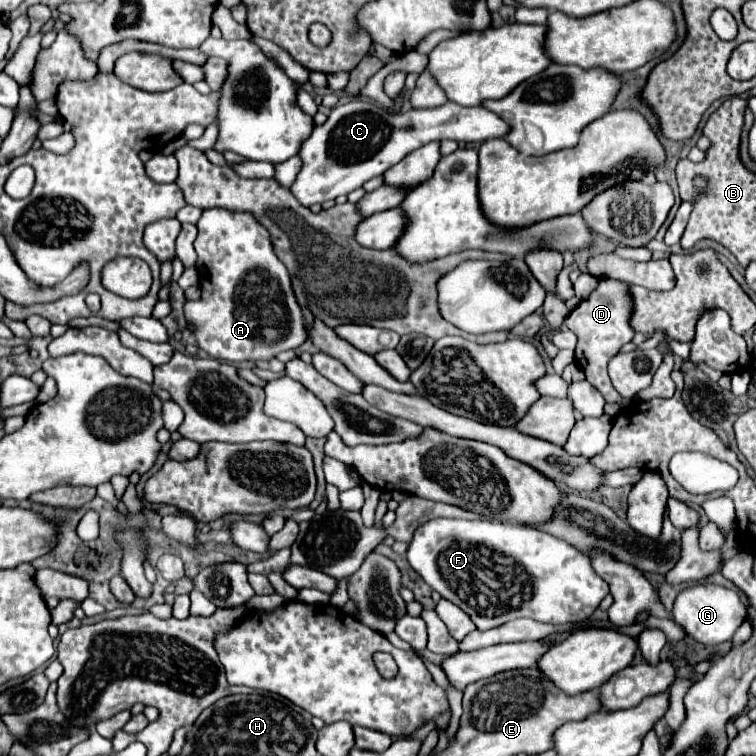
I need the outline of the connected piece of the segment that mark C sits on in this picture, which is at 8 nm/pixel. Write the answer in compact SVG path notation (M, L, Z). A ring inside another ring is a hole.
M350 100L332 108L324 124L316 124L312 134L302 142L298 156L302 158L302 170L292 184L290 192L302 206L322 204L334 200L340 194L348 194L360 188L374 176L382 176L388 168L400 162L410 152L422 148L428 142L456 140L456 142L484 142L500 138L508 132L506 122L494 116L494 112L482 106L458 106L446 102L434 110L408 110L390 112L388 108L370 100Z

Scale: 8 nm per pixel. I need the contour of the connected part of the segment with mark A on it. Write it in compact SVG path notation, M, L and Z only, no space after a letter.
M208 208L198 220L198 236L194 240L194 250L198 254L196 270L200 280L202 296L198 300L188 300L184 304L186 322L192 326L198 348L210 356L226 362L244 360L270 360L278 352L292 350L306 340L304 318L296 302L290 276L286 266L274 254L272 238L268 230L254 218L252 212L232 212L226 208Z

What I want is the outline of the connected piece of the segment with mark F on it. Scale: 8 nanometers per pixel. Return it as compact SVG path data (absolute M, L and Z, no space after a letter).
M428 520L416 528L406 550L406 560L442 598L460 606L478 630L490 630L516 618L532 618L554 626L582 622L592 616L602 598L608 594L608 584L594 572L586 554L548 532L530 526L492 520Z

